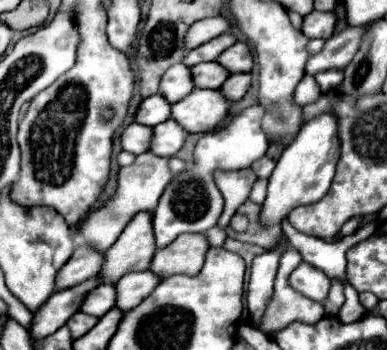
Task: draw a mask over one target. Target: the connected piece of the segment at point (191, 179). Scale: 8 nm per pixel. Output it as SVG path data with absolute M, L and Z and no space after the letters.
M257 104L245 108L239 114L229 116L221 128L203 134L203 138L195 144L193 162L183 172L173 176L173 180L163 190L163 196L159 198L157 208L153 210L153 232L155 232L157 248L171 244L179 234L185 234L187 230L205 234L209 228L217 224L225 200L215 184L213 172L251 168L253 162L265 156L269 140L263 136L259 128L261 116L263 116L263 106Z

